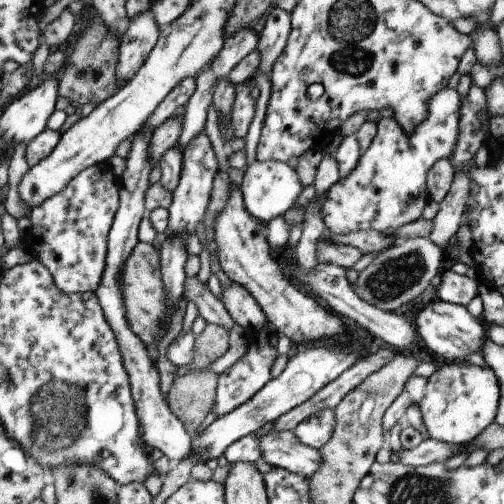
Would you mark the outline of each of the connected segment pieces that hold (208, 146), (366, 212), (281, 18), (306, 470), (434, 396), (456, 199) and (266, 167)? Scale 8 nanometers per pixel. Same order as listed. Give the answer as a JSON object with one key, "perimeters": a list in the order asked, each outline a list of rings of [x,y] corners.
{"perimeters":[[[[203,130],[189,146],[184,148],[184,161],[182,166],[180,182],[173,191],[170,209],[169,228],[166,234],[175,236],[181,234],[181,238],[187,240],[187,252],[189,254],[200,255],[204,246],[201,245],[197,226],[206,218],[207,209],[211,201],[211,190],[213,190],[213,178],[219,172],[219,162],[213,150],[213,144],[209,140],[206,131]]],[[[443,88],[427,102],[427,118],[411,134],[401,132],[393,117],[380,118],[369,147],[344,180],[331,185],[322,196],[320,216],[331,234],[390,232],[421,217],[429,198],[427,171],[437,160],[451,158],[459,136],[460,98],[456,90]]],[[[275,5],[266,16],[267,20],[258,42],[259,54],[261,54],[259,72],[270,79],[275,62],[287,46],[292,31],[292,14]]],[[[271,429],[259,440],[263,448],[263,460],[272,467],[309,477],[321,466],[321,454],[317,449],[303,444],[295,431],[277,432]]],[[[455,360],[442,362],[426,379],[425,394],[418,409],[429,439],[464,445],[494,421],[500,388],[489,366],[480,367]]],[[[463,170],[453,172],[449,190],[443,200],[438,202],[439,209],[432,218],[431,234],[426,236],[439,249],[444,250],[449,240],[454,238],[459,222],[461,222],[461,216],[463,216],[463,210],[465,210],[468,194],[469,176],[467,172]]],[[[255,159],[243,170],[243,181],[241,182],[241,190],[244,196],[244,203],[247,212],[257,220],[266,224],[279,218],[279,216],[287,217],[288,212],[297,204],[297,198],[301,196],[301,192],[305,190],[297,169],[294,169],[287,162],[261,161]]]]}

